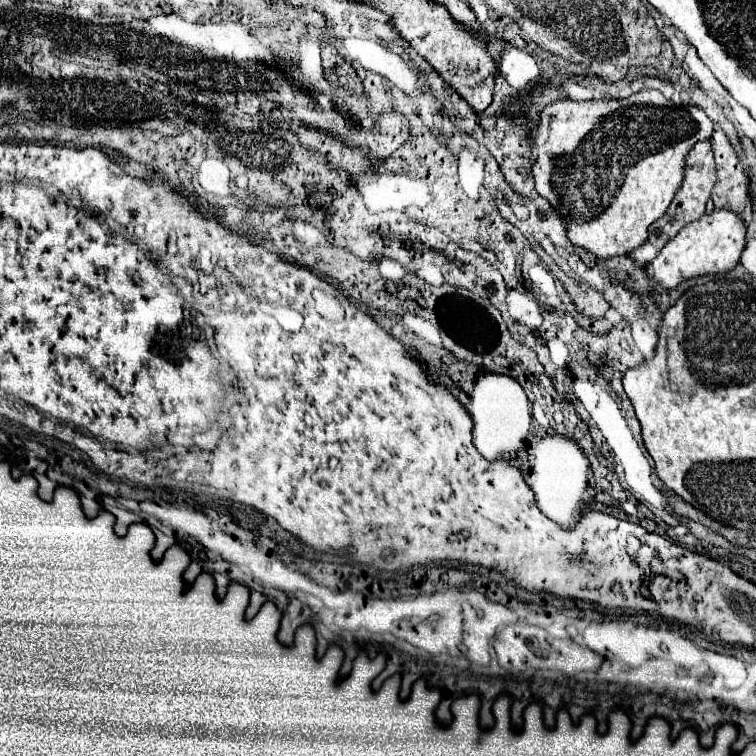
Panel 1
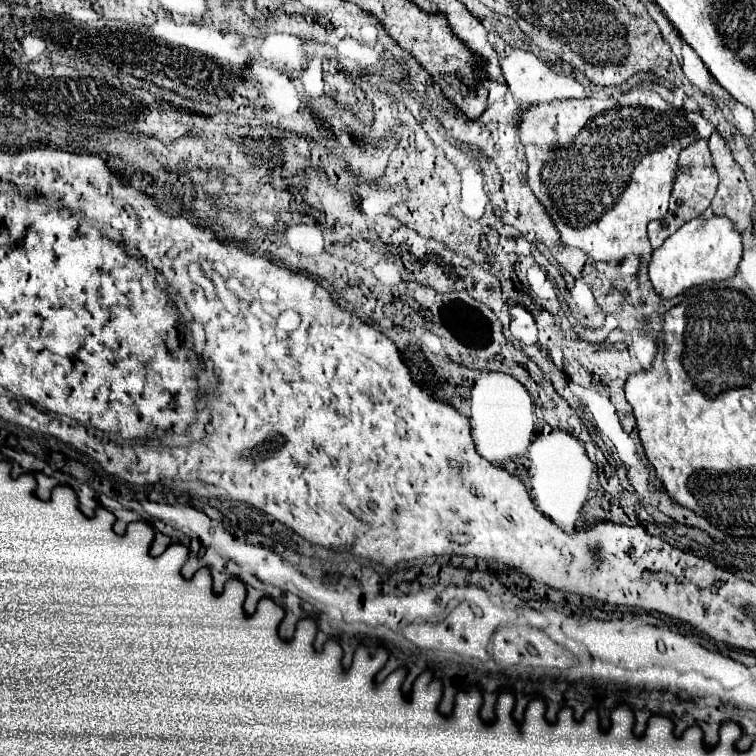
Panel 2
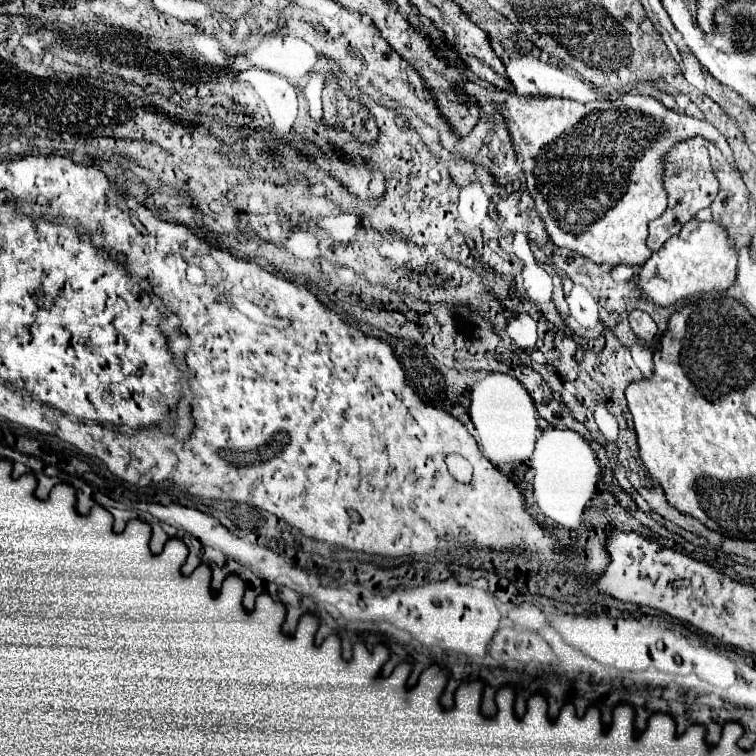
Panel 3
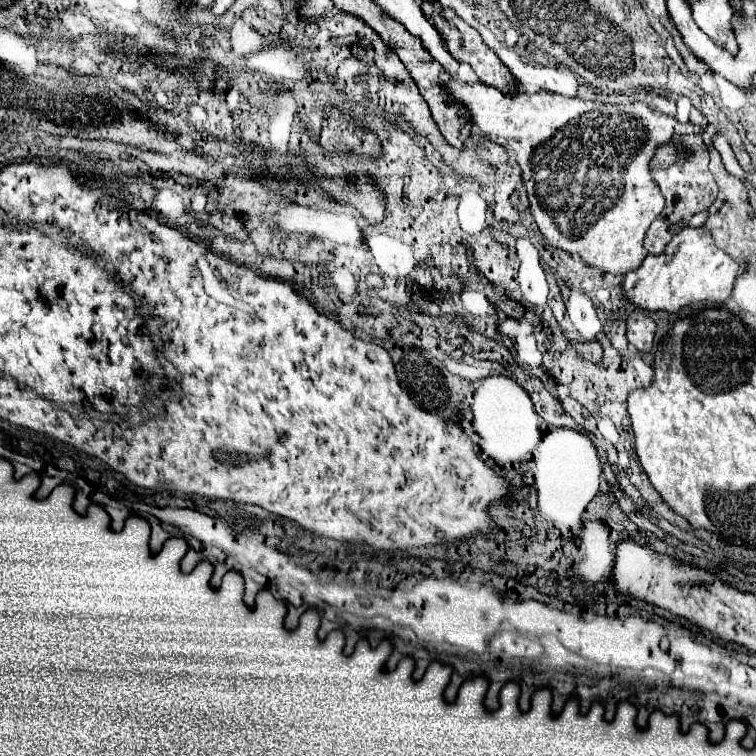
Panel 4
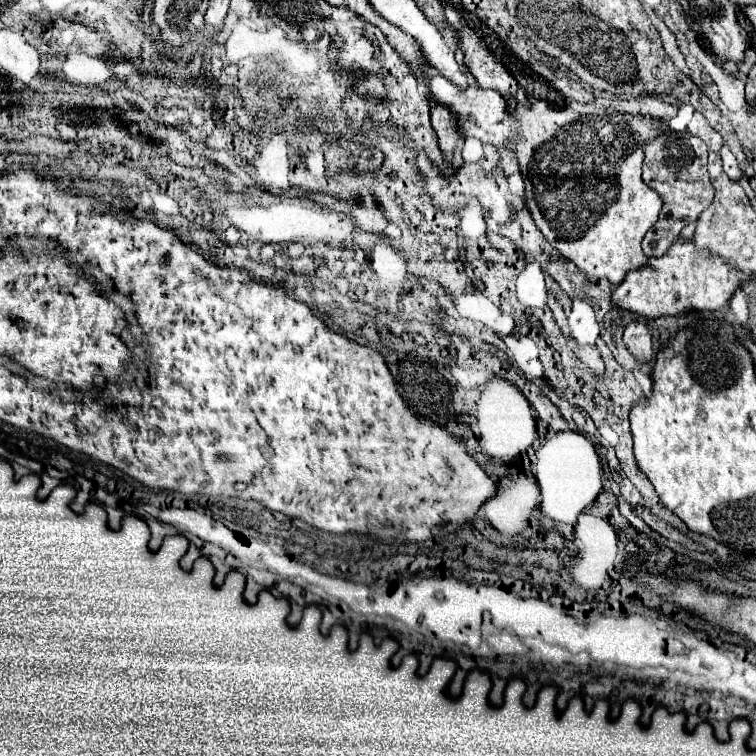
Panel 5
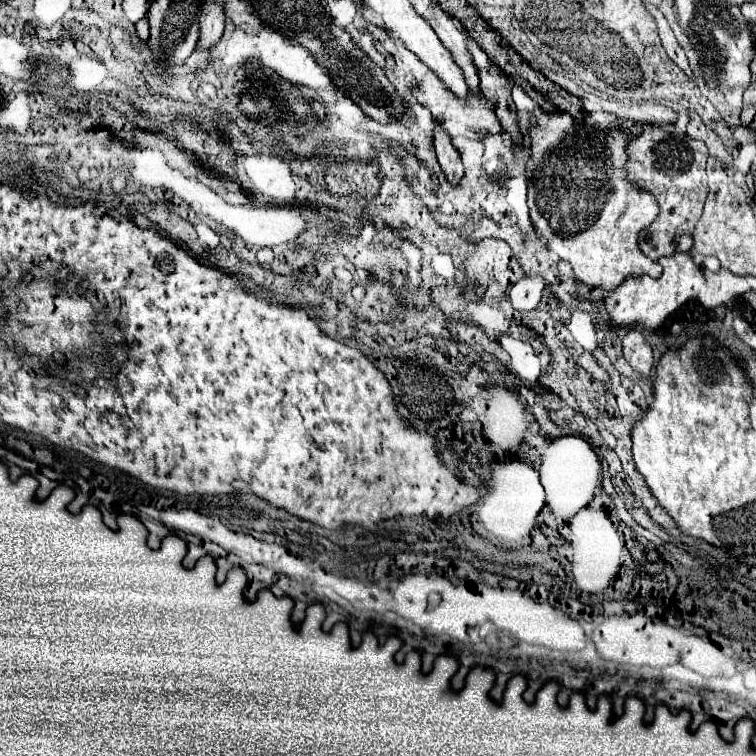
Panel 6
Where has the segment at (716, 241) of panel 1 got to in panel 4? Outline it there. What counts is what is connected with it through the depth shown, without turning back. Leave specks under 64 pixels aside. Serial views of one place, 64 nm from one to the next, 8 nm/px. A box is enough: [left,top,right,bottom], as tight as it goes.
[624,228,740,314]

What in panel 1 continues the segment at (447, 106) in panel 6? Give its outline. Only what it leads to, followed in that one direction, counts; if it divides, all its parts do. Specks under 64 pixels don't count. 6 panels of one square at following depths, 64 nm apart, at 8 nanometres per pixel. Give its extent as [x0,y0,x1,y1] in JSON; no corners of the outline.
[528,90,714,258]

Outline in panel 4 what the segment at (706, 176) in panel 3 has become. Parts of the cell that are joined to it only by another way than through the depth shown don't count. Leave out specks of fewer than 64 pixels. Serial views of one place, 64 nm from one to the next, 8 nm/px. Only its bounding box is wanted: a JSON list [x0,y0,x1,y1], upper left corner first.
[644,136,716,254]

